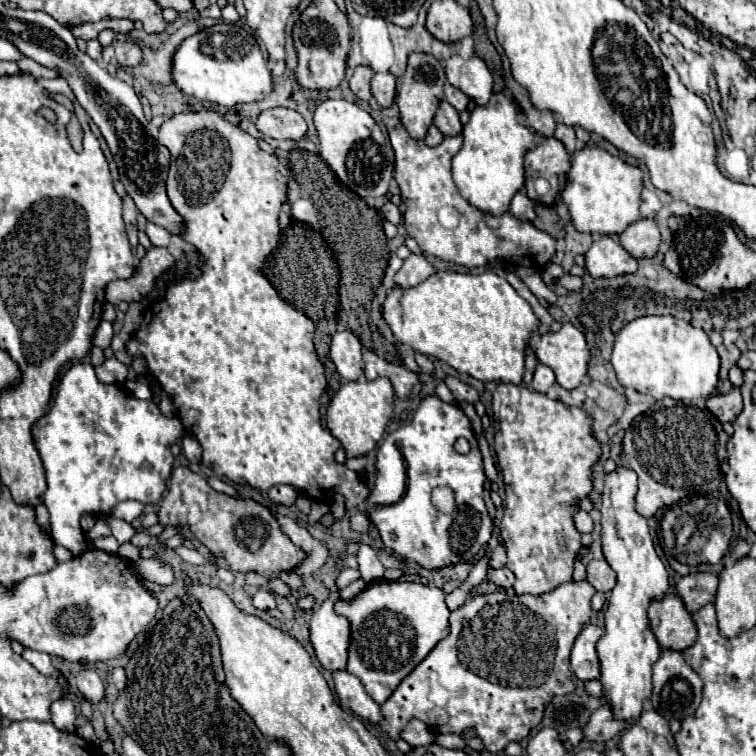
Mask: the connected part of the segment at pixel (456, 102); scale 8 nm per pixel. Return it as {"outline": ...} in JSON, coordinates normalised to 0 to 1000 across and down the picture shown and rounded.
{"outline":[[[590,112],[587,115],[587,131],[603,144],[603,147],[614,147],[616,142],[619,142],[619,128],[608,120],[608,118],[603,118],[603,115],[598,115],[598,112]]]}

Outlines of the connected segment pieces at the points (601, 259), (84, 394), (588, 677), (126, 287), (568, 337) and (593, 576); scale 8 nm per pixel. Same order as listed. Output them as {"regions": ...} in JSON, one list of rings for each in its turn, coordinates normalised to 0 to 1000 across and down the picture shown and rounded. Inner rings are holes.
{"regions":[[[[796,311],[783,321],[783,327],[772,337],[775,343],[775,358],[783,369],[794,366],[817,366],[817,364],[831,364],[841,358],[841,343],[828,335],[820,321],[815,321],[810,313]]],[[[119,480],[95,483],[77,509],[74,530],[69,533],[66,544],[53,552],[42,565],[42,581],[53,599],[63,634],[63,649],[58,652],[56,663],[66,676],[69,713],[77,721],[87,724],[95,734],[106,734],[119,726],[106,700],[108,679],[140,684],[153,665],[169,660],[185,663],[190,668],[209,665],[228,623],[230,604],[225,599],[225,586],[241,578],[241,573],[243,562],[238,560],[238,554],[217,552],[198,528],[180,528],[177,522],[167,520],[164,512],[156,509],[135,509],[127,501]]],[[[775,827],[767,840],[759,848],[757,866],[754,866],[754,880],[759,893],[767,901],[783,901],[794,896],[794,877],[788,869],[788,848],[799,840],[799,835],[788,827]]],[[[198,327],[193,337],[185,343],[180,361],[167,372],[148,372],[140,380],[140,398],[146,403],[156,403],[159,398],[185,398],[204,380],[206,366],[212,366],[225,351],[230,340],[217,327]]],[[[743,427],[741,438],[717,443],[706,456],[709,475],[728,485],[735,496],[735,507],[746,515],[759,515],[775,496],[778,456],[770,438],[757,427]]],[[[794,739],[794,742],[780,742],[778,745],[778,771],[796,784],[804,784],[815,774],[815,758],[810,750]]]]}

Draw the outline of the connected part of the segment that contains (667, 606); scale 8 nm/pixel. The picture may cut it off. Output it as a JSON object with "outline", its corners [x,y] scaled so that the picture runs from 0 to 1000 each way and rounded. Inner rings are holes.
{"outline":[[[878,787],[857,806],[860,832],[876,858],[905,861],[921,848],[921,827],[897,787]]]}

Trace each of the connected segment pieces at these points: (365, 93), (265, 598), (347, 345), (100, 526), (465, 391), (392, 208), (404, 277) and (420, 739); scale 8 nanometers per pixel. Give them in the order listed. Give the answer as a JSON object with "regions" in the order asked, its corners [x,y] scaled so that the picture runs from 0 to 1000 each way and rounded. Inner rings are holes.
{"regions":[[[[471,89],[466,102],[463,102],[463,118],[466,123],[479,131],[481,136],[487,136],[492,131],[492,123],[489,123],[489,107],[492,107],[492,99],[495,94],[487,91],[487,89]]],[[[349,779],[339,782],[339,787],[336,787],[336,803],[344,806],[344,808],[349,808],[349,806],[365,806],[365,787],[357,784],[357,782],[349,782]]],[[[447,438],[439,446],[437,475],[455,504],[474,504],[479,499],[479,456],[463,438]]],[[[130,687],[127,694],[116,702],[119,716],[127,716],[127,713],[132,713],[132,710],[143,710],[143,708],[146,708],[146,697],[143,697],[143,692],[140,692],[138,687]]],[[[590,499],[587,504],[590,504],[593,515],[598,517],[598,522],[603,525],[603,530],[619,530],[619,533],[624,533],[624,536],[632,530],[632,520],[630,520],[630,515],[619,512],[619,509],[616,509],[616,507],[611,507],[608,501]]],[[[516,266],[505,274],[505,282],[508,282],[508,290],[513,290],[513,292],[521,295],[521,298],[526,298],[526,295],[532,292],[532,284],[529,284],[526,274],[524,274],[521,269],[516,269]]],[[[542,337],[534,345],[532,356],[524,361],[521,374],[529,380],[548,380],[574,361],[577,361],[577,356],[571,353],[571,348],[561,337]]],[[[545,951],[537,964],[529,967],[529,978],[540,980],[545,988],[558,988],[558,985],[569,985],[574,983],[574,972],[566,967],[566,962],[561,962],[561,956],[556,956],[553,951]]]]}

